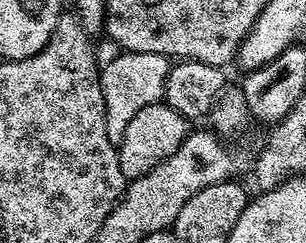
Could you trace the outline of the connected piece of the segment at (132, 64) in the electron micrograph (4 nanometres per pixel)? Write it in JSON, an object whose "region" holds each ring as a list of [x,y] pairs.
{"region":[[[124,51],[116,53],[108,64],[103,64],[100,72],[100,88],[106,105],[106,133],[110,141],[120,144],[122,133],[126,133],[126,125],[138,114],[138,109],[146,109],[146,105],[161,102],[164,97],[164,86],[168,76],[170,59],[167,55],[158,53],[138,53]]]}

